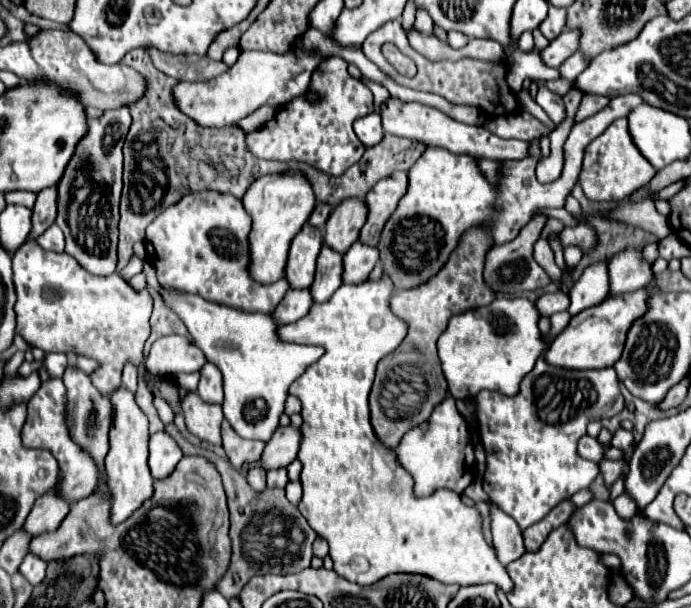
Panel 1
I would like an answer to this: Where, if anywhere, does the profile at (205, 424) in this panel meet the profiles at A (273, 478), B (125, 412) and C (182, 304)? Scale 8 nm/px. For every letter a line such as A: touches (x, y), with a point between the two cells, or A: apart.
A: apart
B: apart
C: touches (222, 412)

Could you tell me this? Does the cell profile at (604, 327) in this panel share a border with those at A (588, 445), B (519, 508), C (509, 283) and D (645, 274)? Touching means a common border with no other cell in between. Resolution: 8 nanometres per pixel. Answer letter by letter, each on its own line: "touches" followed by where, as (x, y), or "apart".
A: apart
B: touches (572, 369)
C: apart
D: touches (626, 293)

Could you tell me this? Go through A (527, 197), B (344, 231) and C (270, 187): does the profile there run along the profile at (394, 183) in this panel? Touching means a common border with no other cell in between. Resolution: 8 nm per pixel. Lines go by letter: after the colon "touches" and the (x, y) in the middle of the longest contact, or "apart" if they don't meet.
A: touches (395, 208)
B: touches (365, 218)
C: apart

